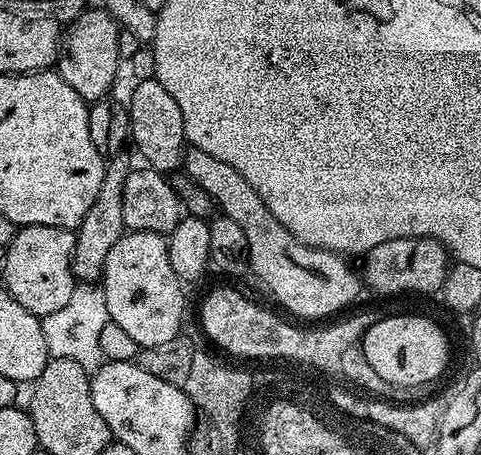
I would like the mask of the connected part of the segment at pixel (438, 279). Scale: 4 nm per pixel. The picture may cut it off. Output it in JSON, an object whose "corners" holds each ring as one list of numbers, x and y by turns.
{"corners":[[391,239,382,241,382,245,374,245,367,255,363,256,364,271,362,267,362,279,368,283,380,295,400,295,403,291,413,291,416,295,428,295,439,292,441,285,446,281,446,275,450,266,448,251,436,239]]}

